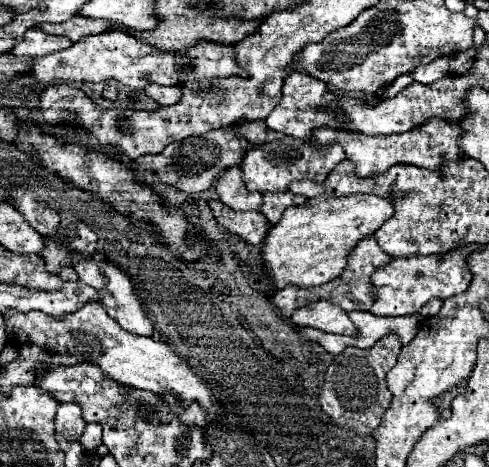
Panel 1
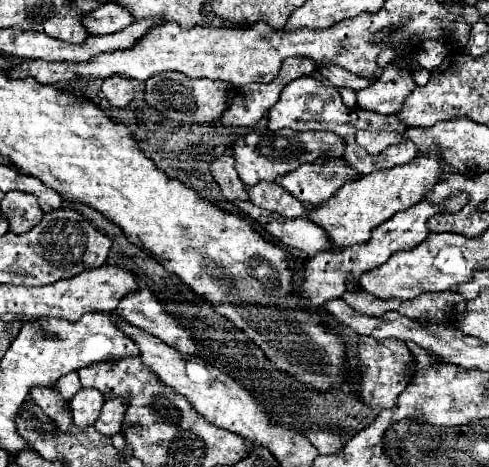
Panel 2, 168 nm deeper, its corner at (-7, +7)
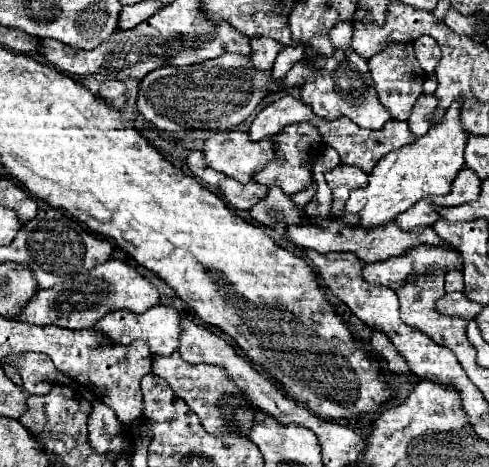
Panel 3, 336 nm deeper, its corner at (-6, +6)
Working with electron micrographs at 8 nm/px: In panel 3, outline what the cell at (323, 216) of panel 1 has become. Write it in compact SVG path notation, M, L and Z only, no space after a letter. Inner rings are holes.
M454 102L446 110L444 122L432 124L426 136L416 138L414 144L386 154L386 158L382 158L382 162L378 162L378 166L374 166L370 172L368 186L350 192L344 212L356 214L360 218L358 226L376 228L386 226L386 222L394 220L400 212L406 212L422 198L446 196L450 192L452 180L464 164L466 136L468 134L460 126L460 104Z

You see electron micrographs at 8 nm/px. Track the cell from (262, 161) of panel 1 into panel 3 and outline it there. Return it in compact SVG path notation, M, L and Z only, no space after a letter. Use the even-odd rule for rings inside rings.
M228 130L228 132L214 132L206 144L204 144L204 156L206 156L206 164L218 172L224 172L226 176L248 184L254 182L254 174L258 170L262 170L270 160L276 158L276 148L274 148L274 138L268 136L260 142L250 140L248 132L236 132L236 130Z

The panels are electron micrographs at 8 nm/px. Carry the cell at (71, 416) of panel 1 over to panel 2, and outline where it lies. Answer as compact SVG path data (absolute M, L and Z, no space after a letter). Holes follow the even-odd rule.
M81 389L71 401L71 415L73 415L73 423L79 427L87 427L93 425L101 413L101 407L105 403L105 397L101 391L97 389Z

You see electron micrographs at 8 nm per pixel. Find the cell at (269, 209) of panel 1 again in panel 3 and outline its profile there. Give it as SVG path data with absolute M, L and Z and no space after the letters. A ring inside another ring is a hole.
M224 178L218 188L226 196L226 200L238 210L250 210L250 206L258 204L268 190L268 186L262 186L258 182L240 184L240 182L234 182L234 178Z

